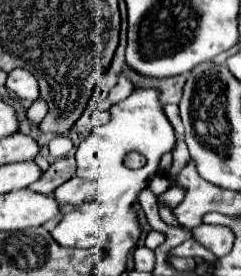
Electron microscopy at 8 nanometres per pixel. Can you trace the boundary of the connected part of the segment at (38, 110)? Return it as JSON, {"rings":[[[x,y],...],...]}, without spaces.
{"rings":[[[39,97],[39,99],[33,101],[33,105],[27,109],[27,117],[31,119],[33,125],[37,125],[37,123],[43,121],[45,115],[47,115],[47,107],[45,107],[45,101]]]}

